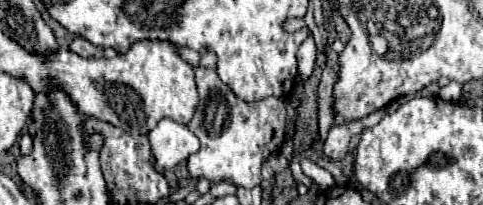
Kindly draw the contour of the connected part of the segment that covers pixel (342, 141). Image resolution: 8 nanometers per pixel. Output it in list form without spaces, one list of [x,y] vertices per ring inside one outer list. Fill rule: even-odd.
[[[381,109],[381,111],[375,111],[363,119],[357,119],[357,121],[345,121],[345,123],[339,123],[339,125],[333,125],[327,139],[325,139],[325,145],[323,145],[323,153],[333,159],[333,161],[341,161],[345,155],[347,155],[347,149],[349,149],[349,143],[353,139],[353,135],[357,135],[359,131],[367,129],[367,127],[373,127],[377,125],[383,115],[387,113],[387,109]]]

